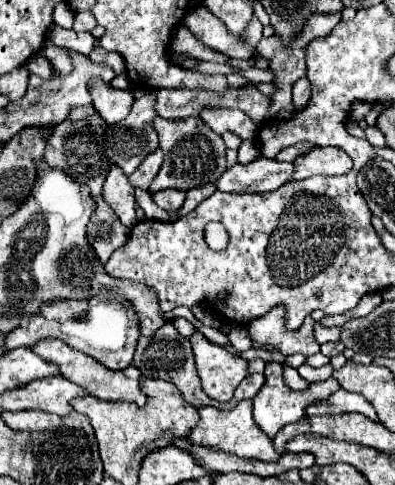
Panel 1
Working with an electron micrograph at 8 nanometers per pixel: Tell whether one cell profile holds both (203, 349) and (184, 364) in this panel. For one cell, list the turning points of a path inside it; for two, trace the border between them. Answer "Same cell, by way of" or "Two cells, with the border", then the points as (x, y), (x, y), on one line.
Two cells, with the border (189, 338), (199, 378), (201, 379), (202, 389), (212, 399), (219, 402), (228, 402), (233, 397), (238, 385), (248, 375)

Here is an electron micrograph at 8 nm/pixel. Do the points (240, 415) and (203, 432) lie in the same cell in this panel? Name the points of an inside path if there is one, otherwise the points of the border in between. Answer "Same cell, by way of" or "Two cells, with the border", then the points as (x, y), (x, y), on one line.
Same cell, by way of (221, 427)

